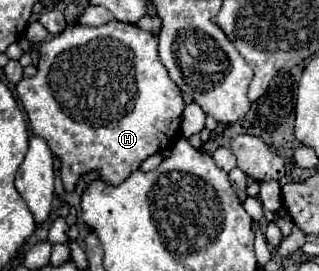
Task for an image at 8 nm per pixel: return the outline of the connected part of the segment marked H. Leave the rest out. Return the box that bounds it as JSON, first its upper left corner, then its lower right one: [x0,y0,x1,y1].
[17,21,185,193]

